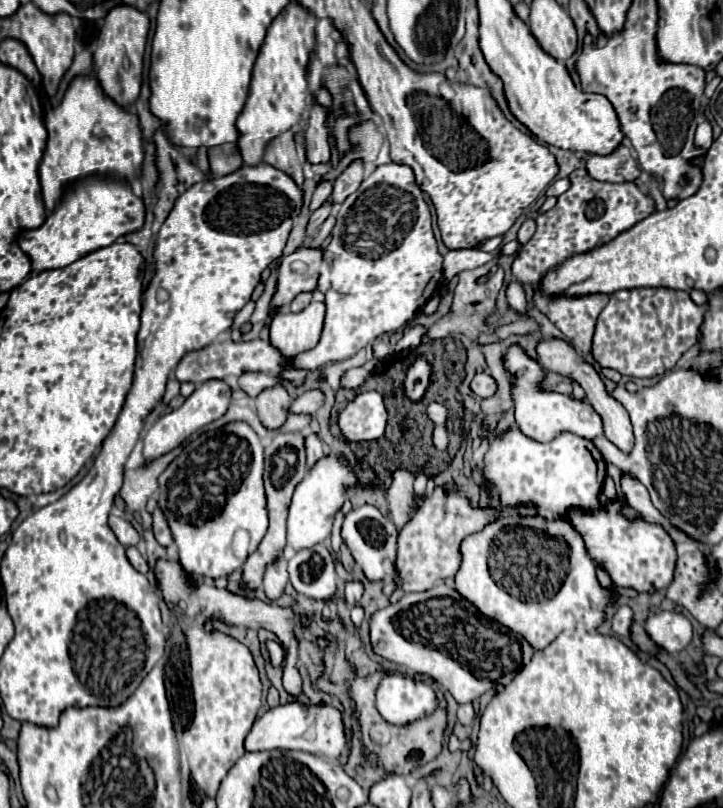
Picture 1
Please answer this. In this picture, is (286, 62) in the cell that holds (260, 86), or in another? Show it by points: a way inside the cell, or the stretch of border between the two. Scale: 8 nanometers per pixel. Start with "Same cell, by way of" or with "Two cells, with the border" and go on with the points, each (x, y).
Same cell, by way of (273, 74)

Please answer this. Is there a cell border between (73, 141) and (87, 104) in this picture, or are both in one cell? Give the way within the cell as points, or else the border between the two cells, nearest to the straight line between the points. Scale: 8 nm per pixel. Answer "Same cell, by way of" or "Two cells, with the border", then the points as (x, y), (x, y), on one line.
Same cell, by way of (81, 121)

